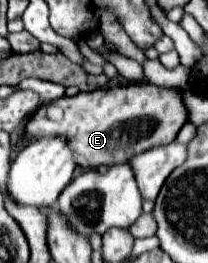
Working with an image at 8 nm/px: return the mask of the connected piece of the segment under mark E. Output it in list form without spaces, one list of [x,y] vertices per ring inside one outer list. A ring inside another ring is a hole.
[[[146,82],[80,92],[72,98],[64,96],[50,104],[42,104],[26,122],[24,134],[28,140],[64,136],[70,142],[76,166],[98,168],[126,164],[144,150],[170,144],[186,120],[188,112],[182,104],[180,92]]]

